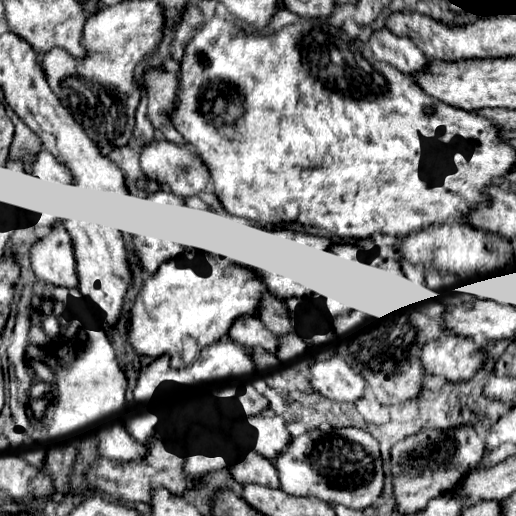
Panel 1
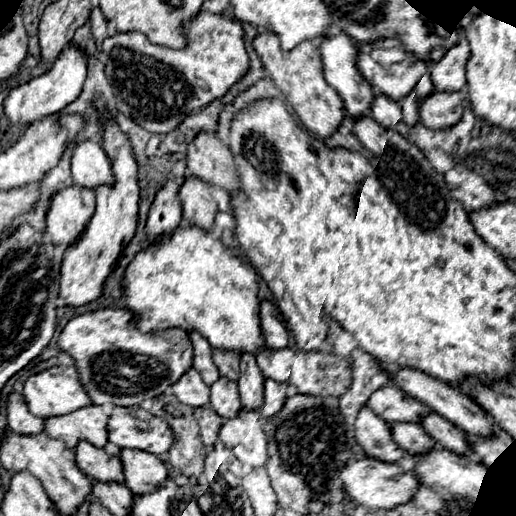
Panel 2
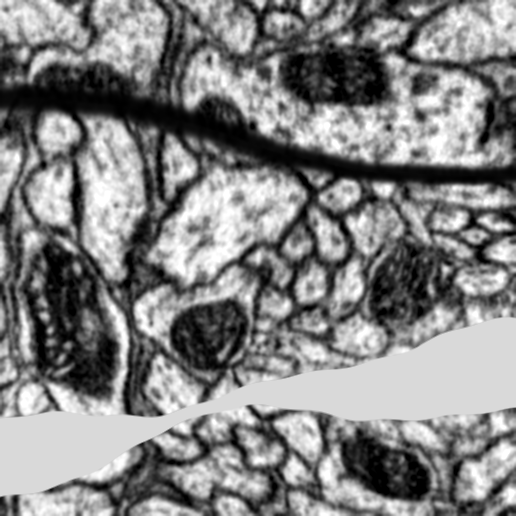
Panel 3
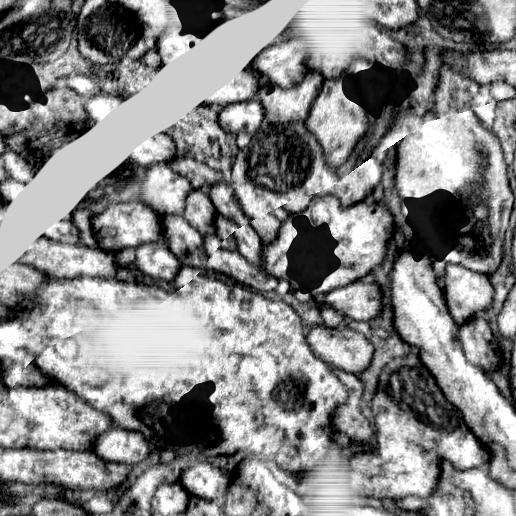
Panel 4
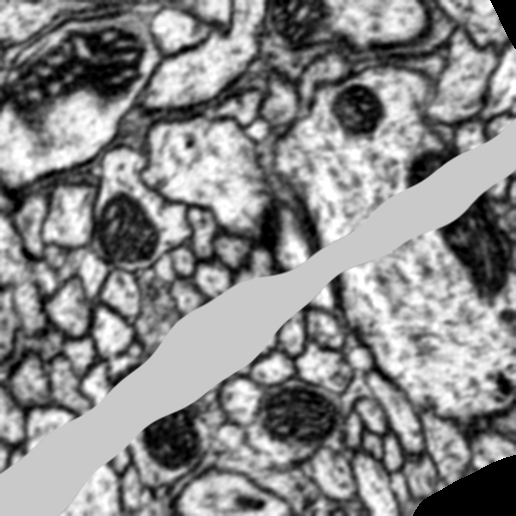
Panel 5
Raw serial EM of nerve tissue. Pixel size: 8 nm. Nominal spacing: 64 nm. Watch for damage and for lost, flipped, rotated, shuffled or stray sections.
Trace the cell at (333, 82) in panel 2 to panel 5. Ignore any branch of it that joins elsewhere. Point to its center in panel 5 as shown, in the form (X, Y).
(507, 83)

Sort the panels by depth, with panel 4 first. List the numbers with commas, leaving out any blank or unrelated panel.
4, 1, 5, 3, 2

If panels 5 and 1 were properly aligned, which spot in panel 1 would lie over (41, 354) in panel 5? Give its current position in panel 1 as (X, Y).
(238, 504)

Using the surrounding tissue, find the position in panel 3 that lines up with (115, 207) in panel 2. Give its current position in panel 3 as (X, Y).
(118, 181)

